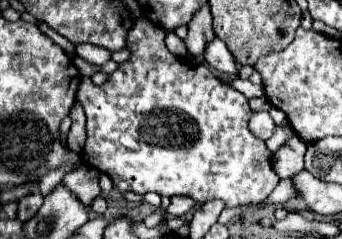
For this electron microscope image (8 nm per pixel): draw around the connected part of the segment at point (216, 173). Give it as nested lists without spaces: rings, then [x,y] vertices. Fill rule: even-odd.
[[[139,17],[129,33],[131,59],[121,63],[109,81],[95,85],[89,77],[83,77],[77,101],[87,115],[87,143],[83,147],[83,161],[101,173],[107,173],[113,181],[113,189],[119,193],[157,191],[161,195],[191,195],[197,203],[211,199],[223,199],[227,207],[261,203],[277,187],[279,177],[271,167],[271,153],[265,143],[247,129],[249,103],[247,97],[233,87],[221,83],[213,71],[205,65],[187,63],[175,57],[165,47],[165,31],[153,25],[147,17]]]

